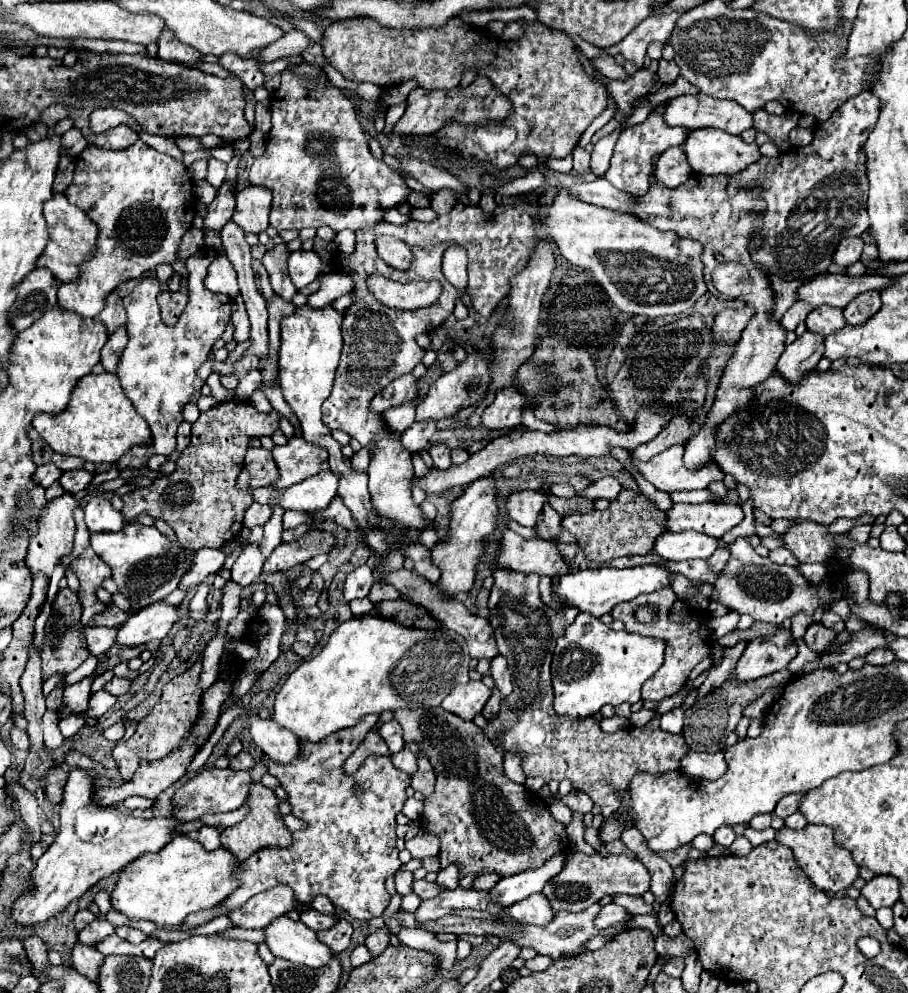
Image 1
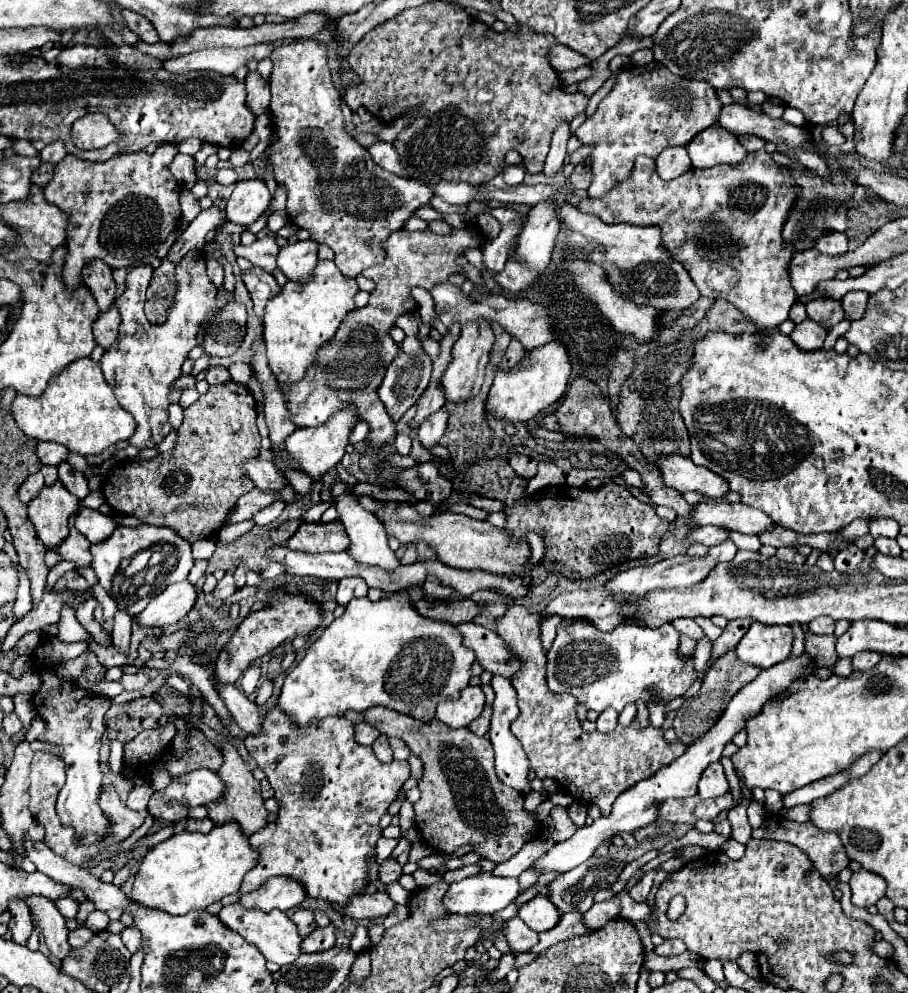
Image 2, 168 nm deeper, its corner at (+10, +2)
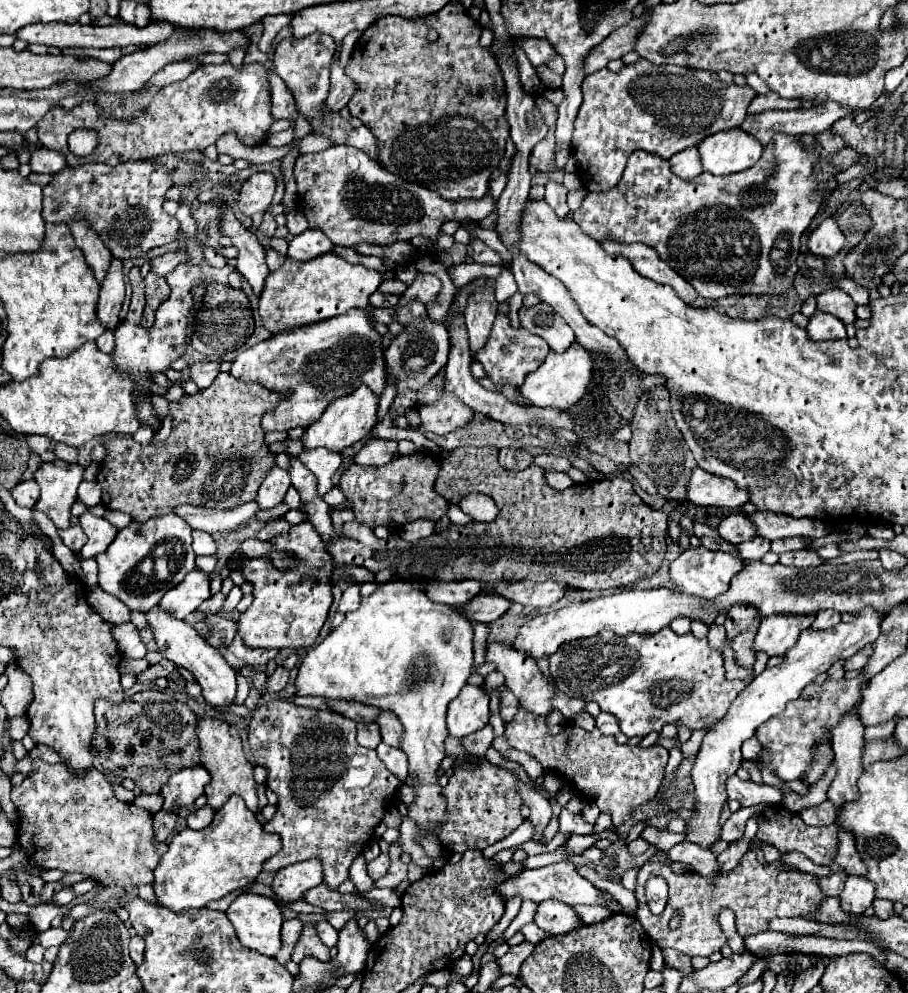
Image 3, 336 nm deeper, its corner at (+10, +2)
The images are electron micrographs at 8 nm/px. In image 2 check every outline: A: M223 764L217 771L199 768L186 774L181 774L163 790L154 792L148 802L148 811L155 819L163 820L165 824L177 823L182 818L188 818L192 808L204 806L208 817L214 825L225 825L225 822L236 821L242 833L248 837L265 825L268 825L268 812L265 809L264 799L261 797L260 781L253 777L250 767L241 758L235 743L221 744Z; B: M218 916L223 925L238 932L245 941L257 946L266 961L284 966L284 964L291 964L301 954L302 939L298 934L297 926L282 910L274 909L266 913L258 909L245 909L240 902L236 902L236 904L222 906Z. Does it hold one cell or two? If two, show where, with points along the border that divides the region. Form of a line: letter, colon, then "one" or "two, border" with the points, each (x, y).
A: two, border (216, 771), (216, 774), (224, 784), (224, 791), (220, 797), (203, 805)
B: one

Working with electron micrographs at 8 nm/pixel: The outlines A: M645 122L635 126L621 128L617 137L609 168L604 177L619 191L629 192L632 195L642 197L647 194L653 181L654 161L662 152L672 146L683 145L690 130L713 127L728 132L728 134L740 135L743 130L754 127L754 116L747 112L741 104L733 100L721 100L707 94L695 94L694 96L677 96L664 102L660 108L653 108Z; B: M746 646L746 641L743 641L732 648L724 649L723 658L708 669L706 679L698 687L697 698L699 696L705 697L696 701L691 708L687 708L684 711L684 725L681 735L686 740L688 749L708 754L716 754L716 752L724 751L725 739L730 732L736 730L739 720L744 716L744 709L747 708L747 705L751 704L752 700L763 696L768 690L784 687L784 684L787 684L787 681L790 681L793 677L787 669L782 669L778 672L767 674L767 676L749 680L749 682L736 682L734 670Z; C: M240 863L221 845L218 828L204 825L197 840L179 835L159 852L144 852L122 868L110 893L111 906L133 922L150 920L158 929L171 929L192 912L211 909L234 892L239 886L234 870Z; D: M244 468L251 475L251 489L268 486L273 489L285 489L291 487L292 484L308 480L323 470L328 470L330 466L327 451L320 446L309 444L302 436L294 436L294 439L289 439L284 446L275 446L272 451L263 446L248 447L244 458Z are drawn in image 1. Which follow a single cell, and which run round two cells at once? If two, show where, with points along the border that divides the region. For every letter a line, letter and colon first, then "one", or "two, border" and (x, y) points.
A: two, border (653, 113), (658, 109), (661, 117), (670, 126), (681, 126), (687, 131)
B: two, border (733, 675), (719, 687), (705, 696)
C: two, border (197, 839), (198, 843), (208, 850), (222, 845)
D: two, border (272, 451), (271, 455), (274, 459), (277, 476), (268, 485)

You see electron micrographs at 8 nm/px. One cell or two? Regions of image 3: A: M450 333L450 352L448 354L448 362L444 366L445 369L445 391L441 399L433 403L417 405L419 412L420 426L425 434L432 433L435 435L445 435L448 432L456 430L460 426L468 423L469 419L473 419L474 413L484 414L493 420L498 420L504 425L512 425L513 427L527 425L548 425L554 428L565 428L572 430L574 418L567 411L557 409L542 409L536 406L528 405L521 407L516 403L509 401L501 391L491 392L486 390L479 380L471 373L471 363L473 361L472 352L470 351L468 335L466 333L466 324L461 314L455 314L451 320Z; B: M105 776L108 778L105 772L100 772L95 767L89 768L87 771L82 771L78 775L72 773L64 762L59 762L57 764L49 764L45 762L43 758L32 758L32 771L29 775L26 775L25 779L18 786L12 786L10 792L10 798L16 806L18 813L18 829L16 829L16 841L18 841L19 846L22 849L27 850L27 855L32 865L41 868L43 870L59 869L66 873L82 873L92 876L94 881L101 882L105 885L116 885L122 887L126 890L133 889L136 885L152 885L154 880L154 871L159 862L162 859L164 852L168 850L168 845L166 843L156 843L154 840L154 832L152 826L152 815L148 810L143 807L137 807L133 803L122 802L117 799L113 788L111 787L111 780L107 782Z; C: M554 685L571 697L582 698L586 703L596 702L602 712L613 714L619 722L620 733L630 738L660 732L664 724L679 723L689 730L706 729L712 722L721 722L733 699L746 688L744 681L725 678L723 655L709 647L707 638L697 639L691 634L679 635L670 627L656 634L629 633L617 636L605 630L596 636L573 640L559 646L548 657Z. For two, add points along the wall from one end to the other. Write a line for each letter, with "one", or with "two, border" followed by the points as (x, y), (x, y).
A: two, border (445, 391), (449, 391), (458, 397), (474, 412)
B: one
C: one

